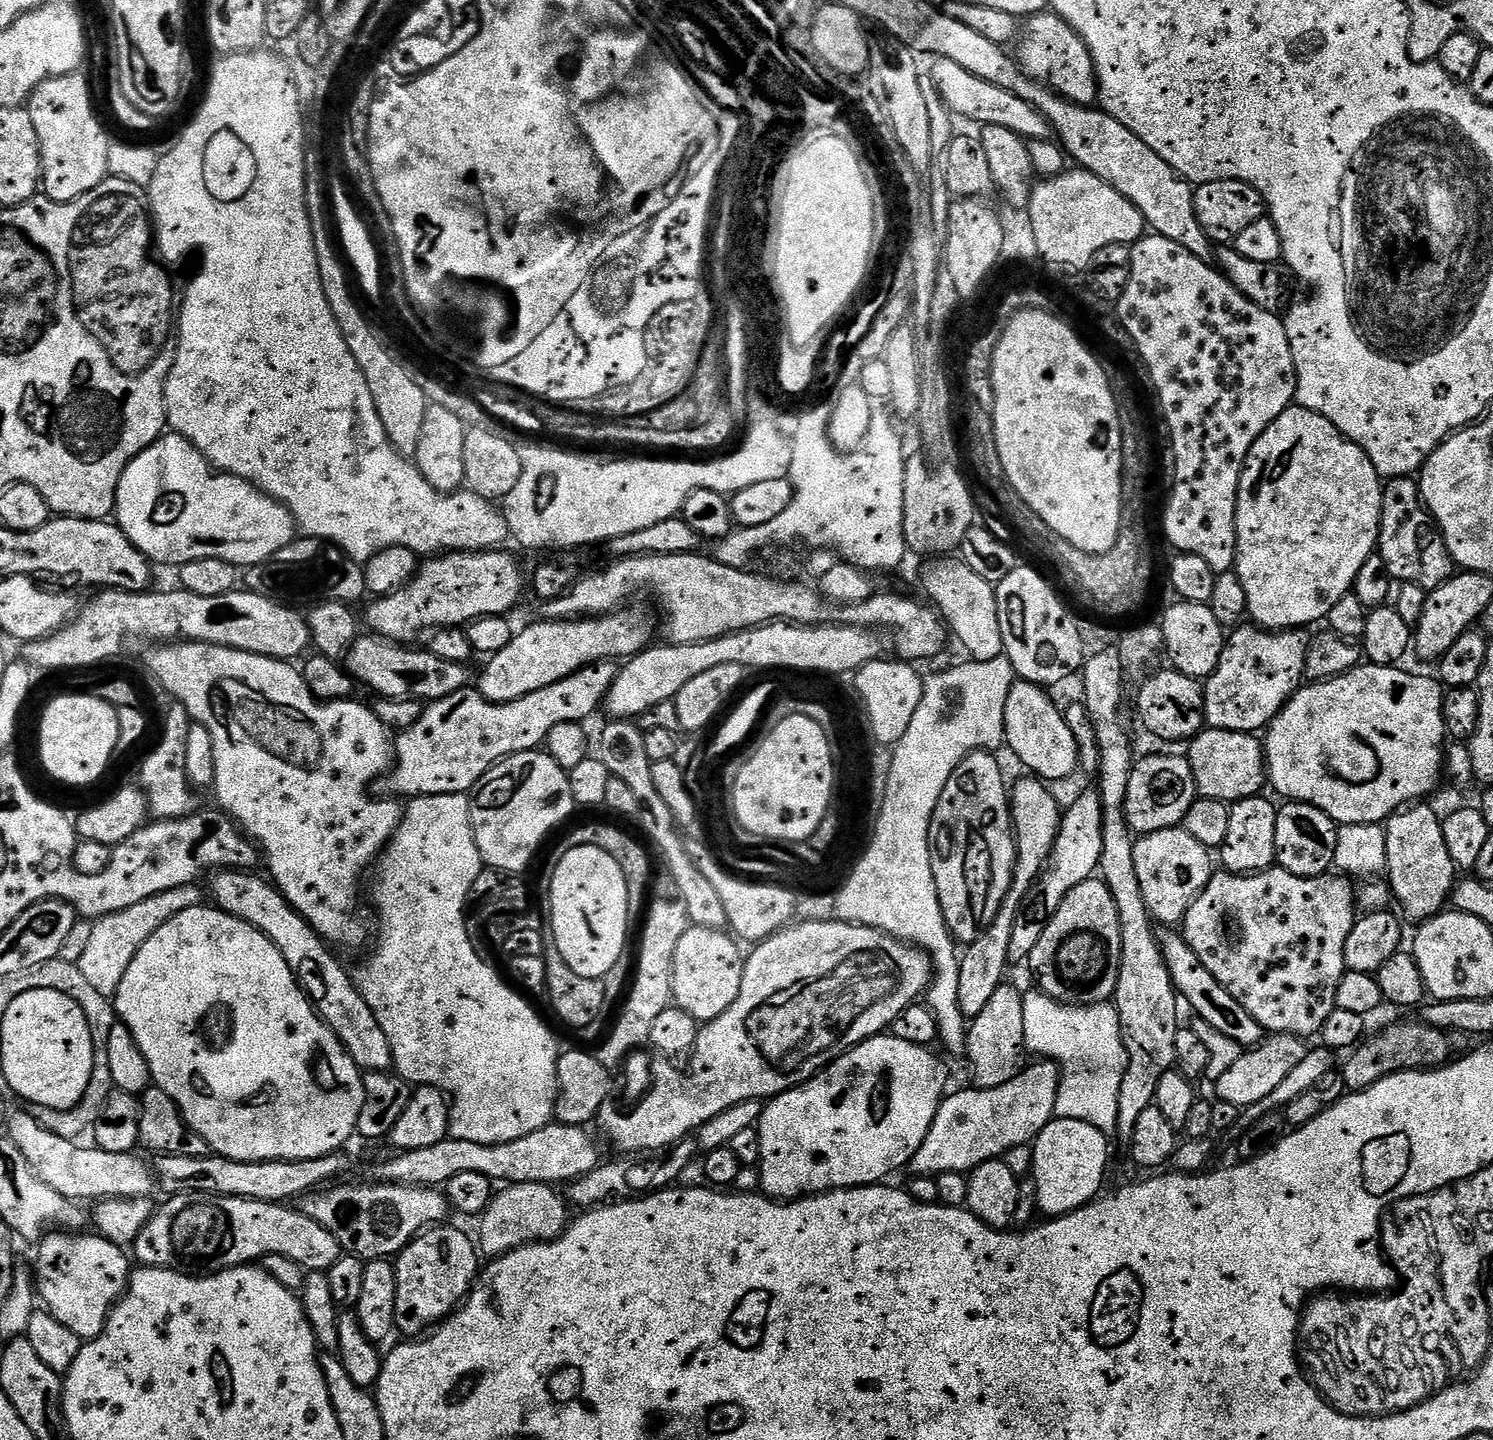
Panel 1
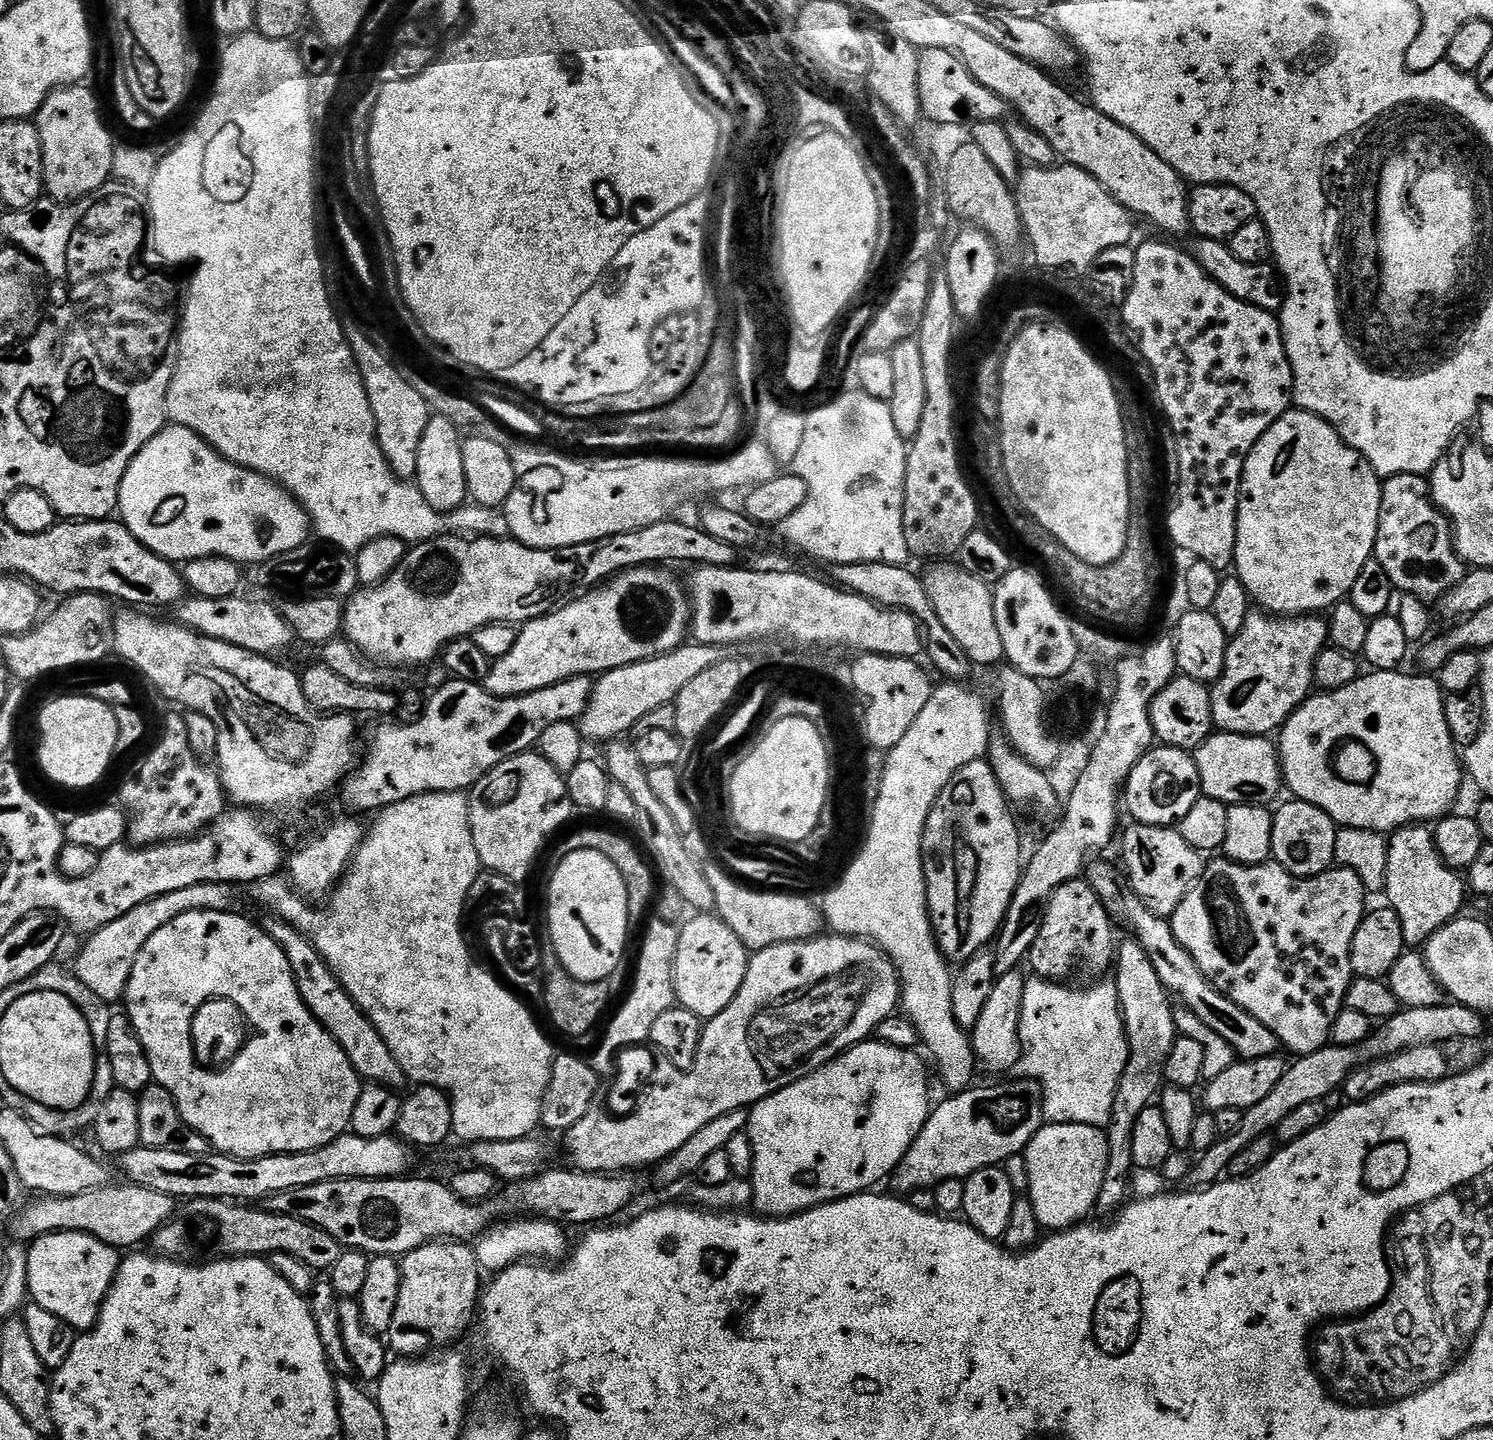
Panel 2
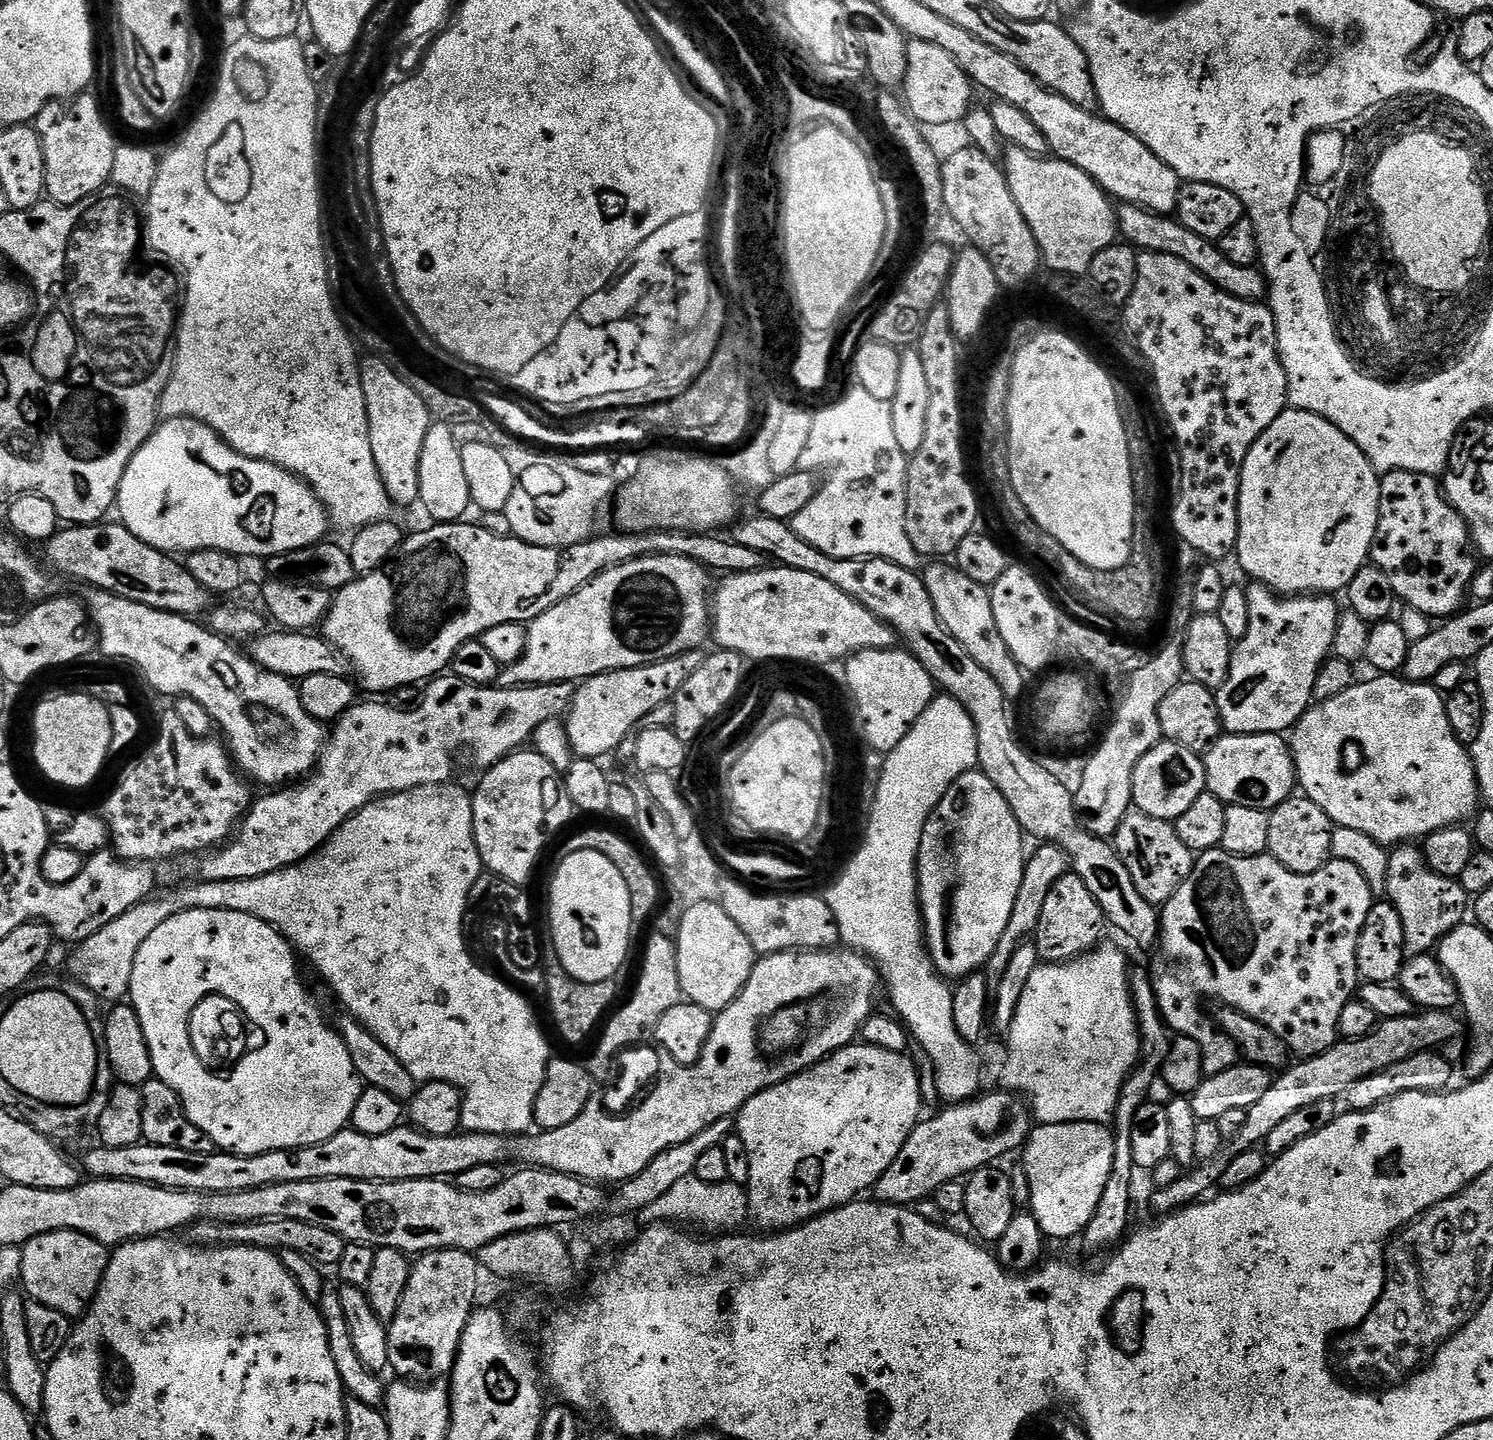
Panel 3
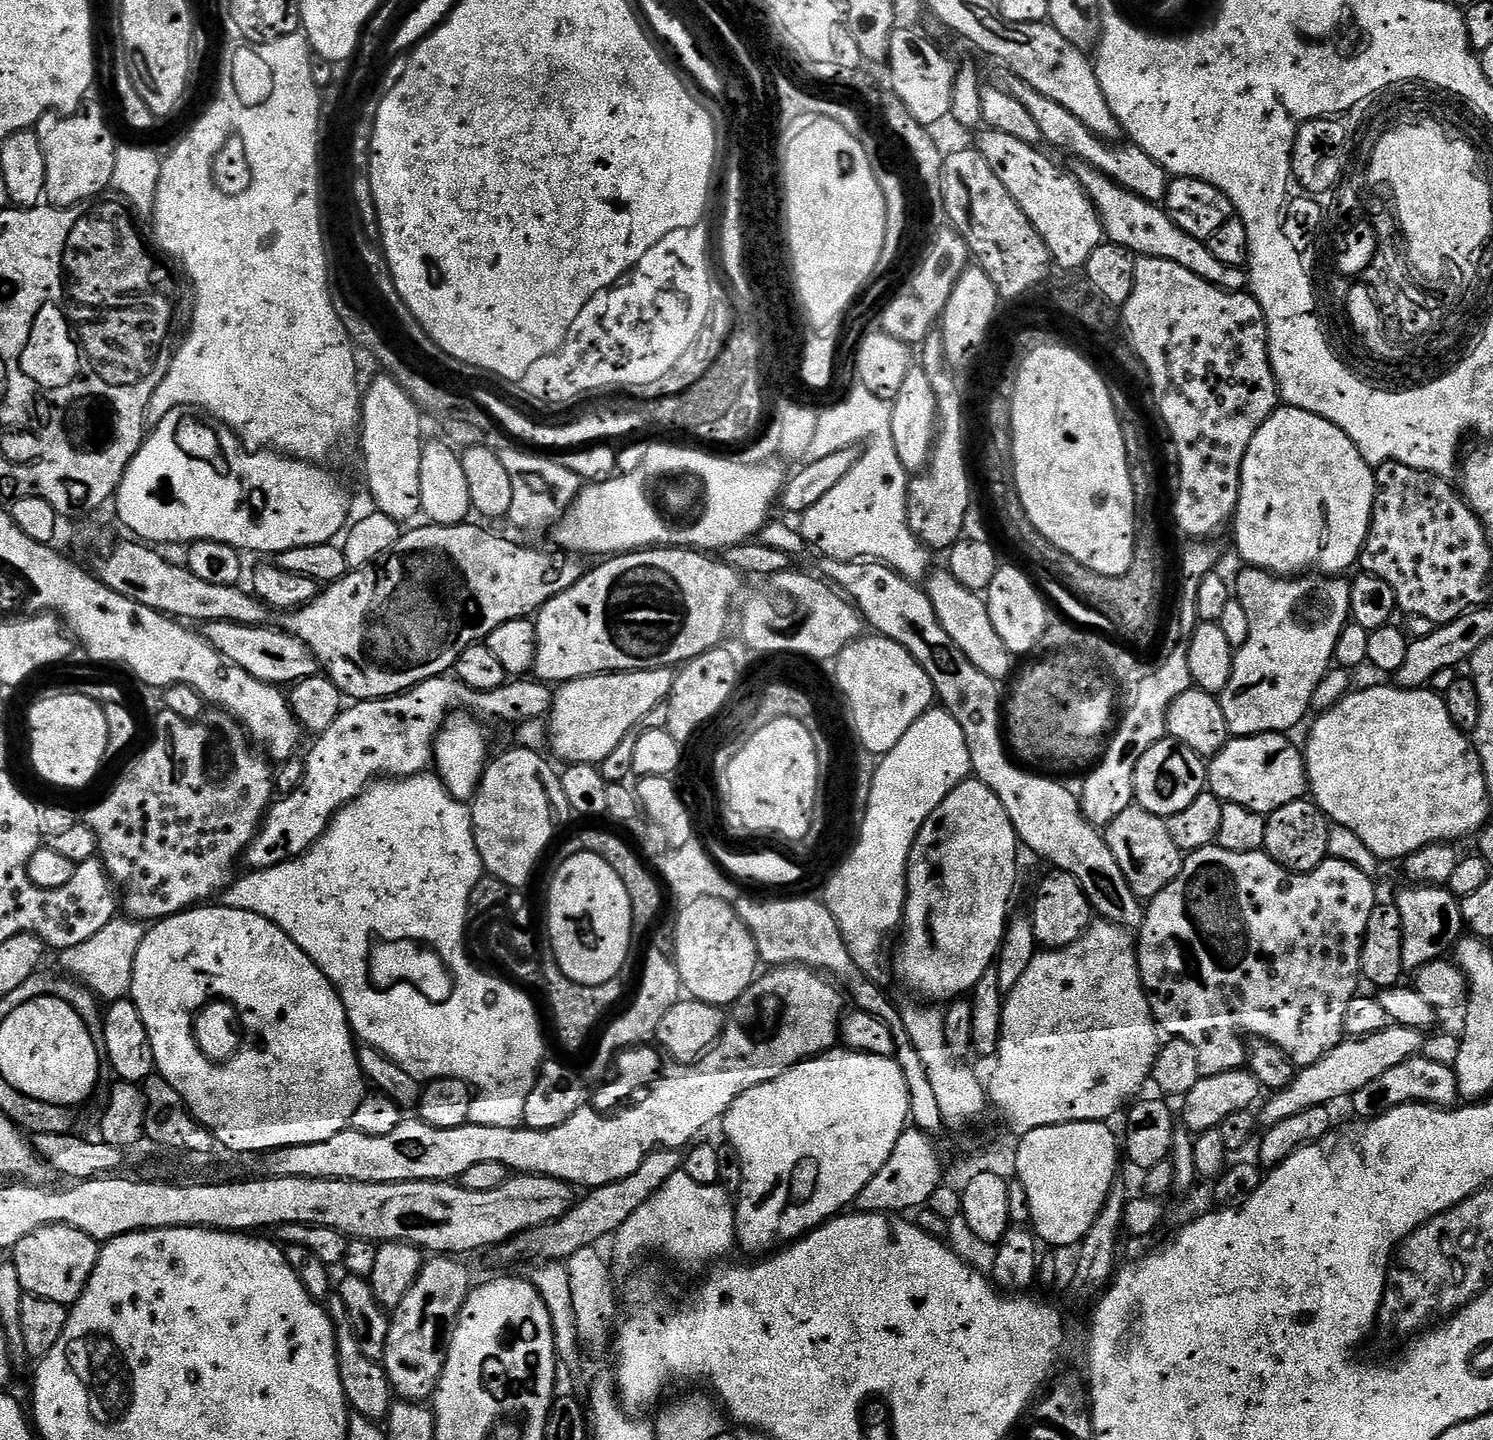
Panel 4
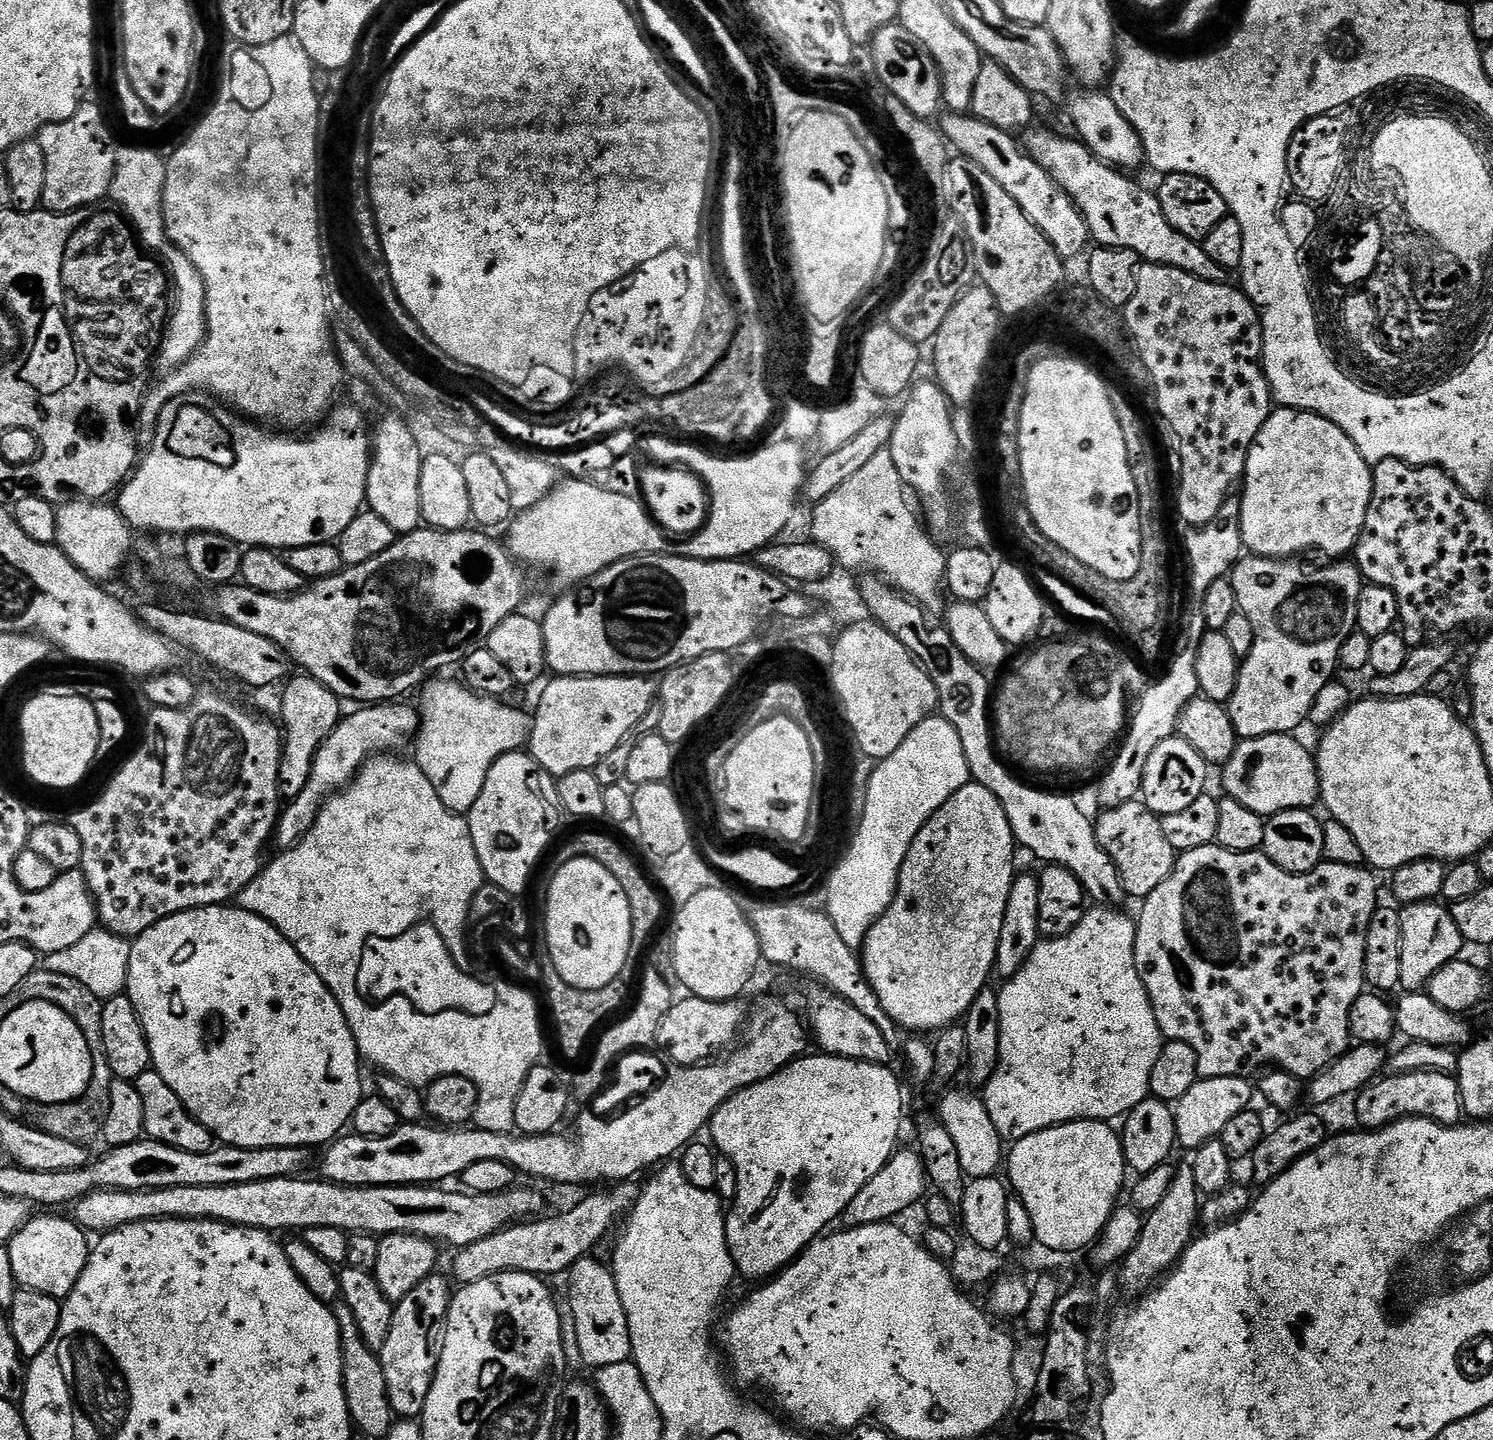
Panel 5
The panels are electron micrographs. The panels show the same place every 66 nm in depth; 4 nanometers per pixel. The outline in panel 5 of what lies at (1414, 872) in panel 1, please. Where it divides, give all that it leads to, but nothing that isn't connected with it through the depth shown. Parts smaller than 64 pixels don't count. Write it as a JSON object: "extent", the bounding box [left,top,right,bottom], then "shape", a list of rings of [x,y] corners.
{"extent":[1400,900,1466,993],"shape":[[[1427,900],[1417,904],[1406,904],[1400,908],[1402,918],[1402,963],[1400,970],[1400,988],[1405,993],[1427,989],[1430,978],[1446,966],[1446,962],[1457,959],[1466,948],[1462,930],[1454,922],[1451,907],[1436,900]]]}

